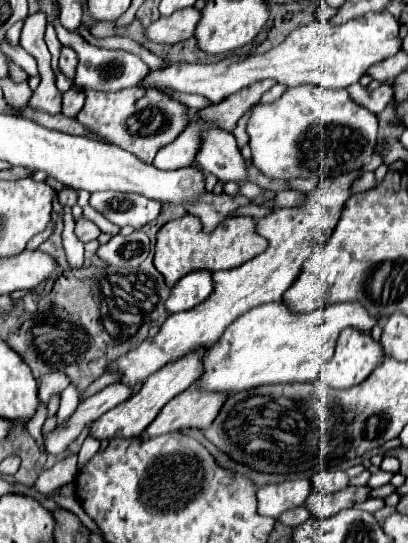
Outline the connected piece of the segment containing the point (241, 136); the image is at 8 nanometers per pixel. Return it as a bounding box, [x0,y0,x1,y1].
[234,110,251,150]

